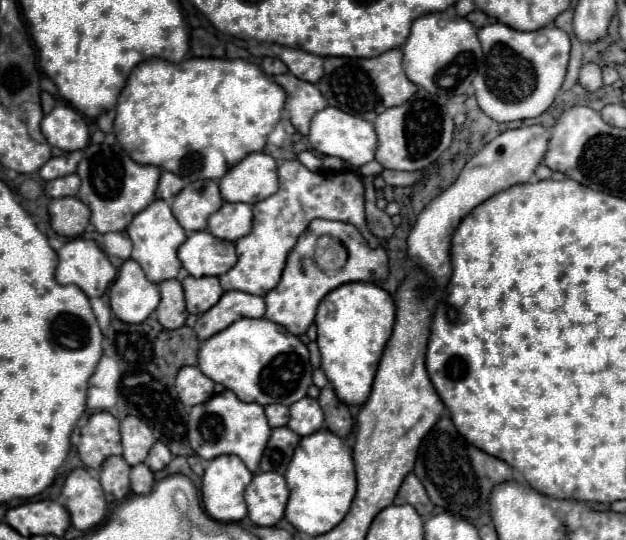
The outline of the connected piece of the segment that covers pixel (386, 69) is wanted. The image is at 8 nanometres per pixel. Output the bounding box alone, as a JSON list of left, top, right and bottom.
[318,48,418,122]

